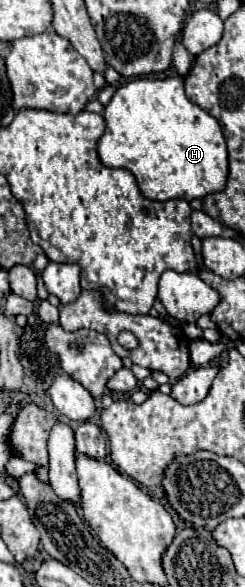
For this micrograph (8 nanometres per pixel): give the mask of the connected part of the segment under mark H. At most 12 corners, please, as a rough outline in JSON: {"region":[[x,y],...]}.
{"region":[[183,77],[131,79],[97,141],[143,197],[225,189],[221,125]]}

